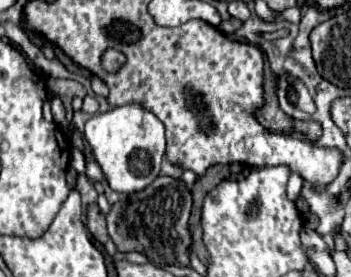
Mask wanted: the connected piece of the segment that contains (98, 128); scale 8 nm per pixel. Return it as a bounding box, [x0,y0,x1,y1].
[84,104,166,194]

